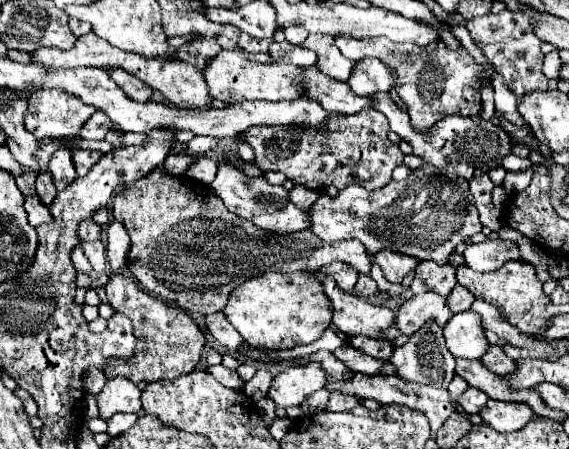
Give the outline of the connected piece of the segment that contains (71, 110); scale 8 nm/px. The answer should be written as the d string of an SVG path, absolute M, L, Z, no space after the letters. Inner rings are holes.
M42 89L30 95L24 125L36 139L78 137L78 129L94 111L92 105L82 103L66 91Z

